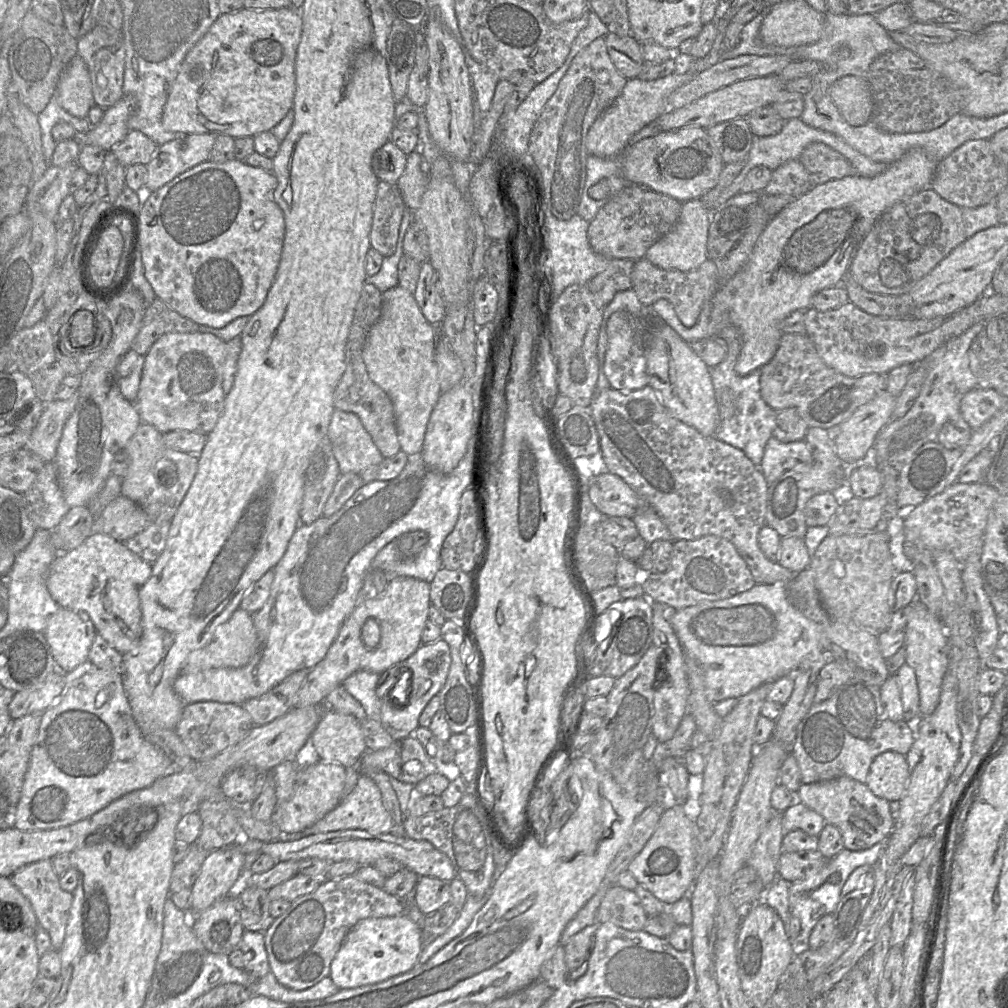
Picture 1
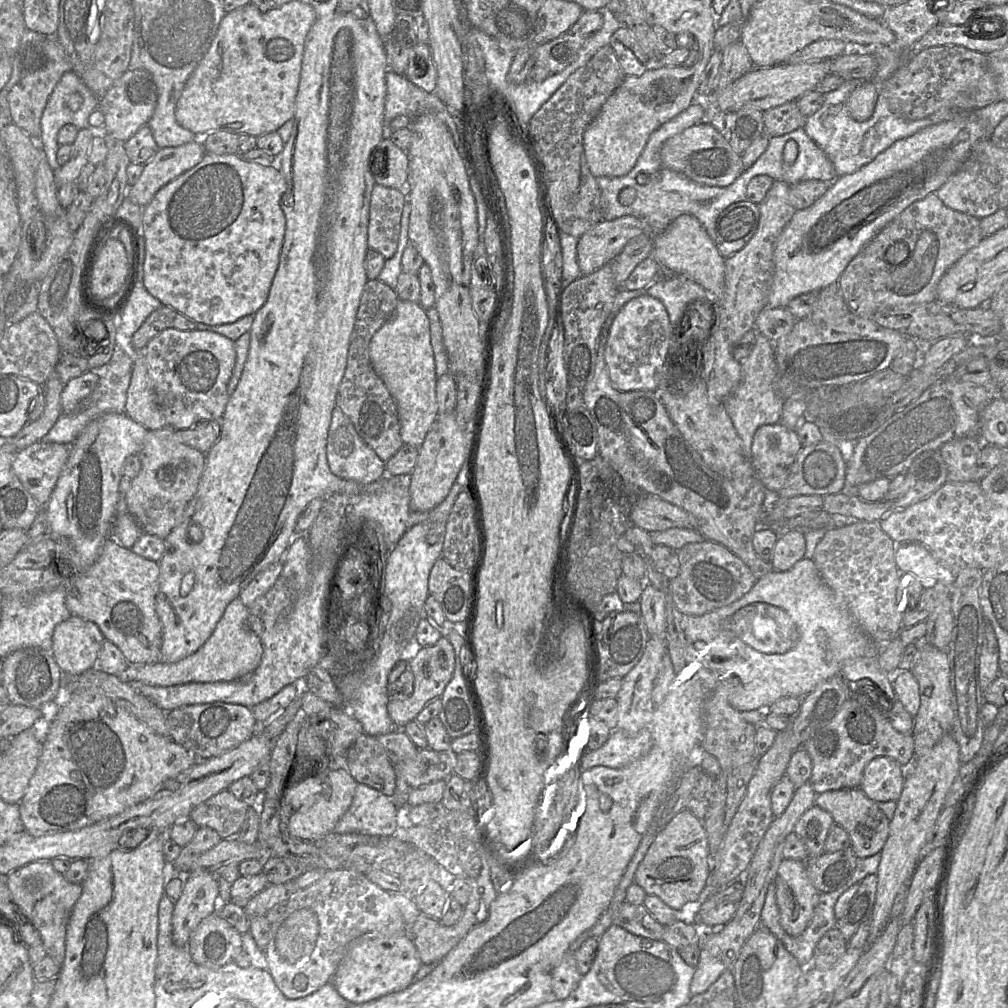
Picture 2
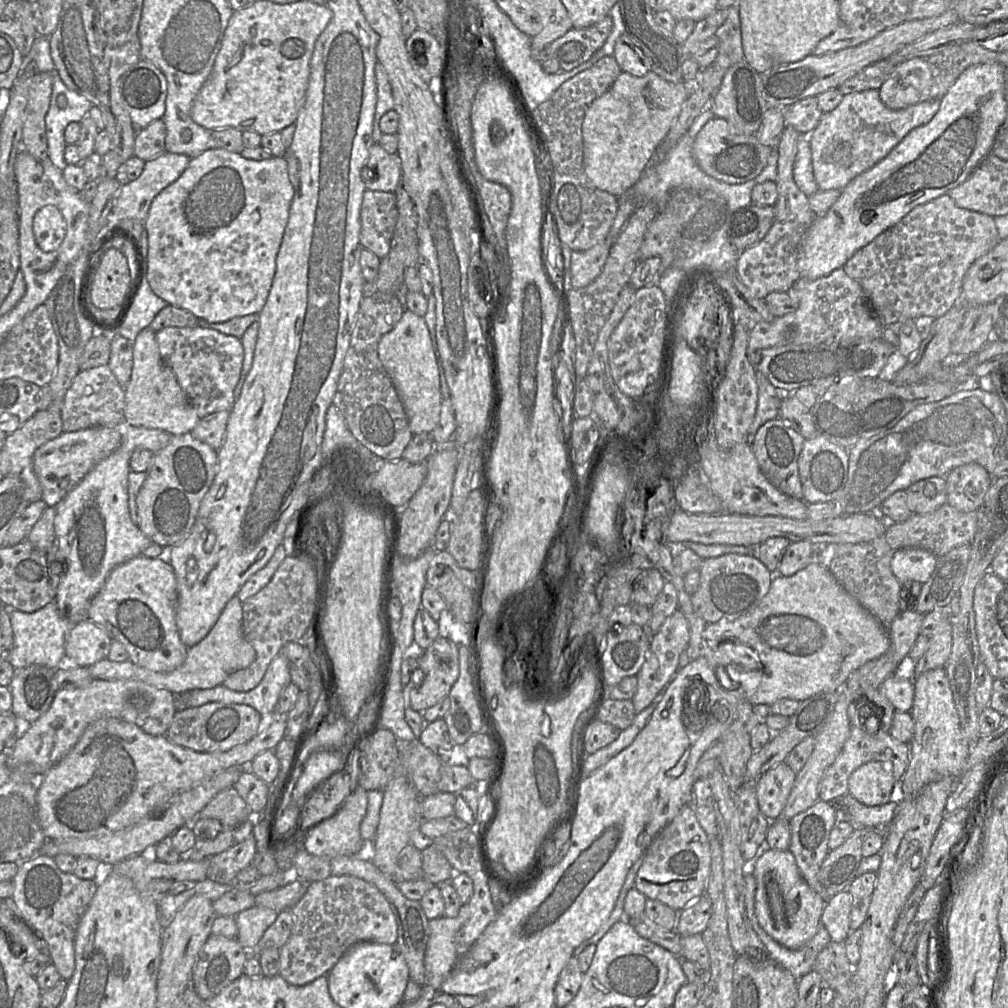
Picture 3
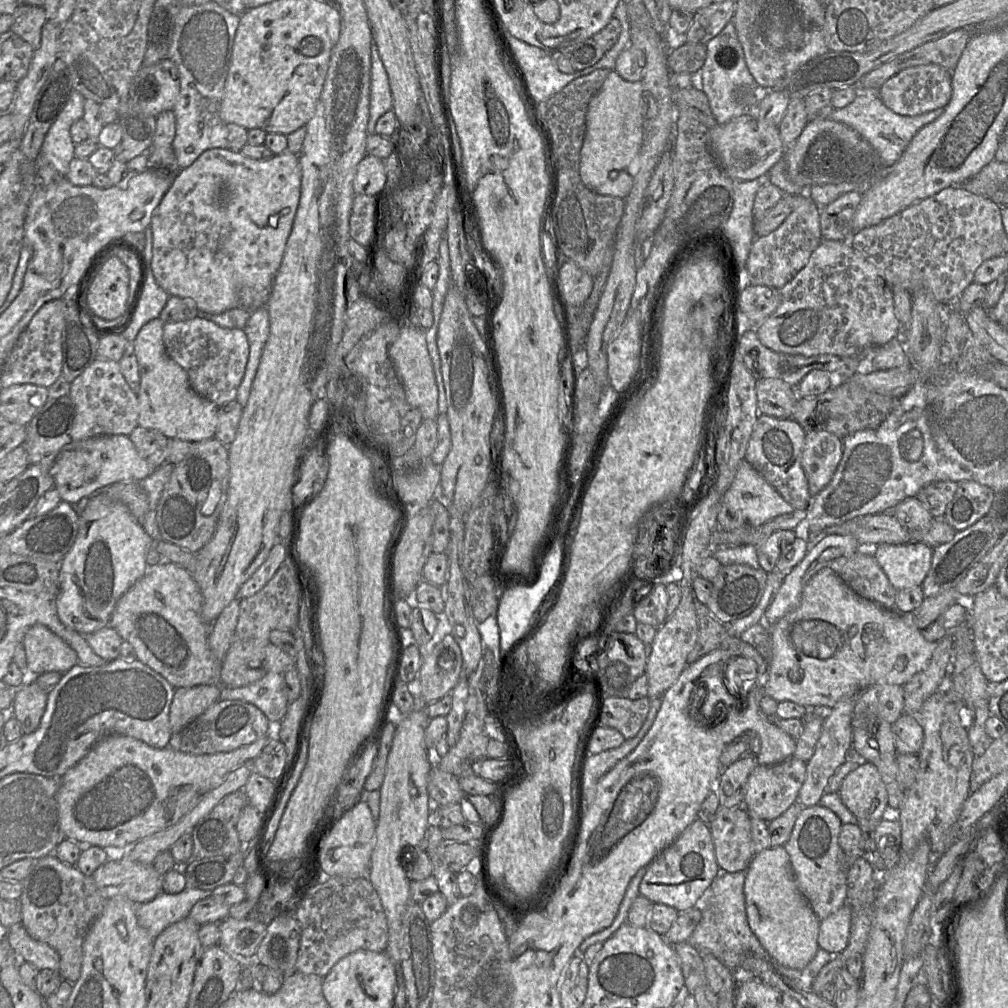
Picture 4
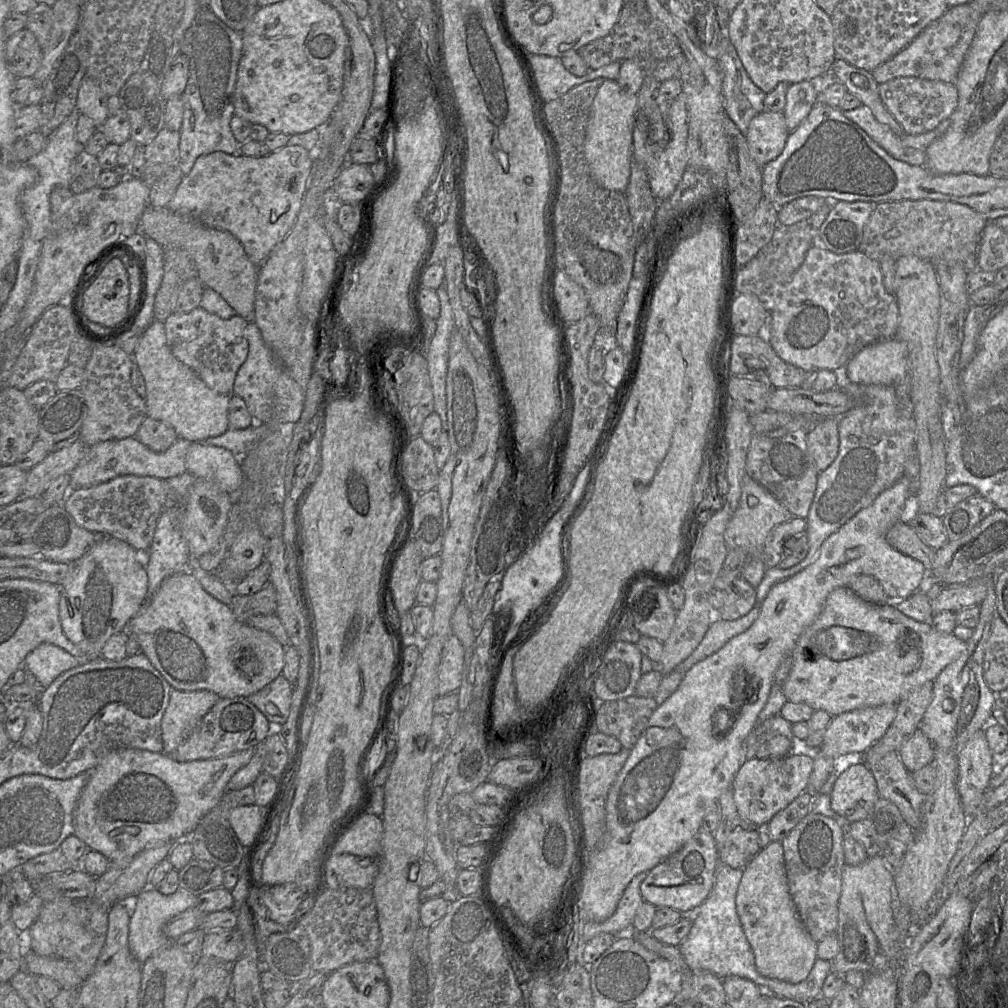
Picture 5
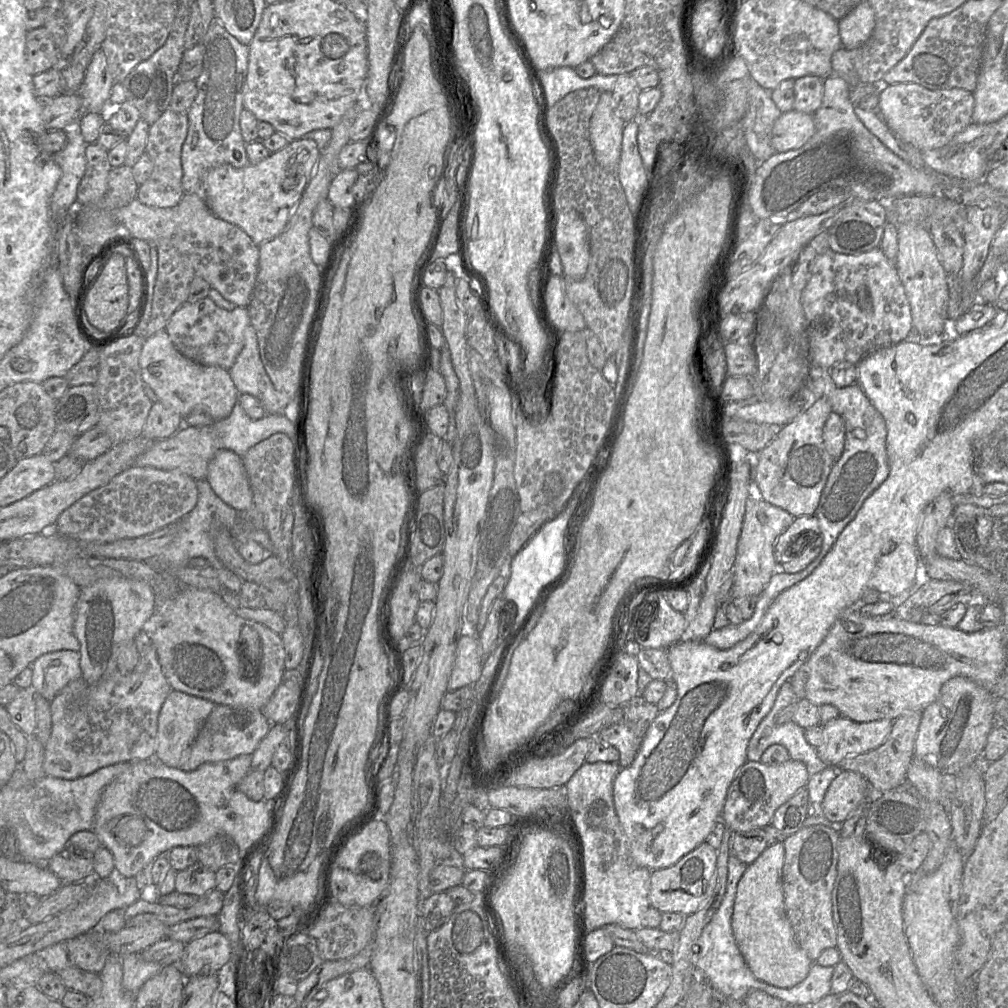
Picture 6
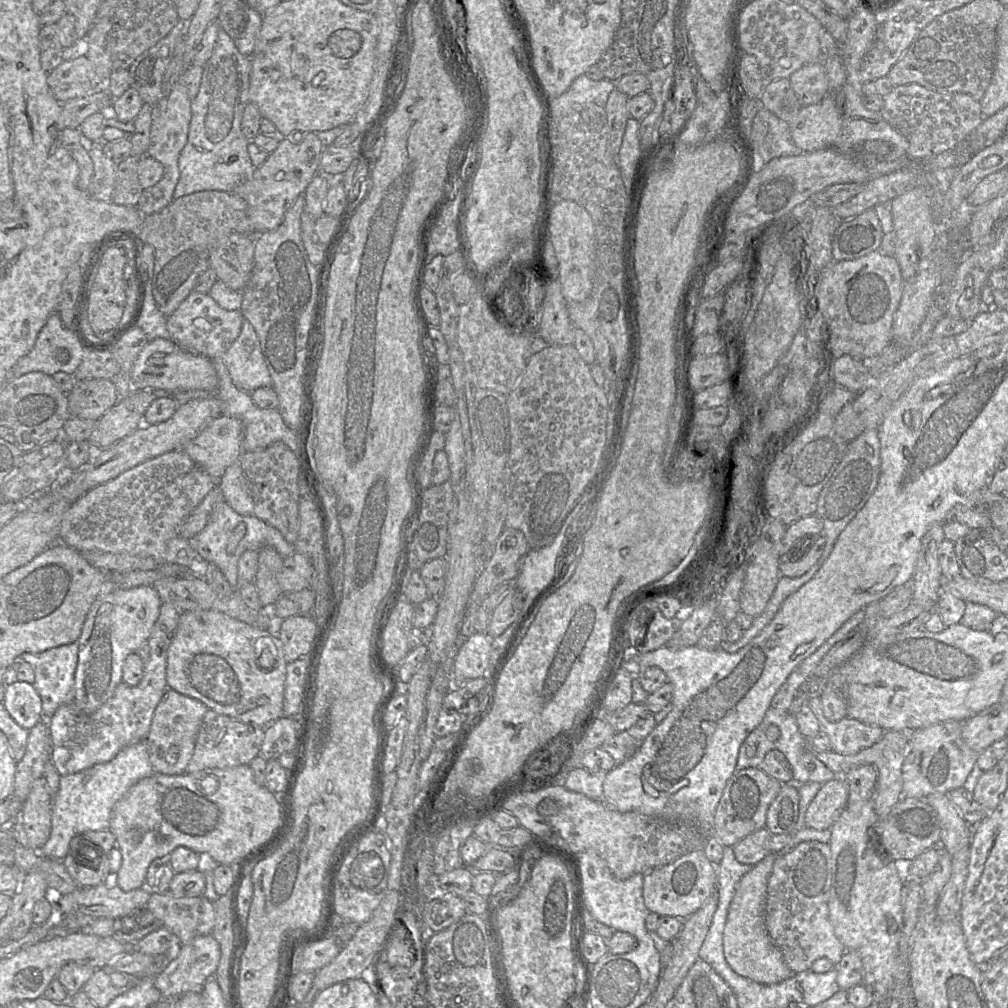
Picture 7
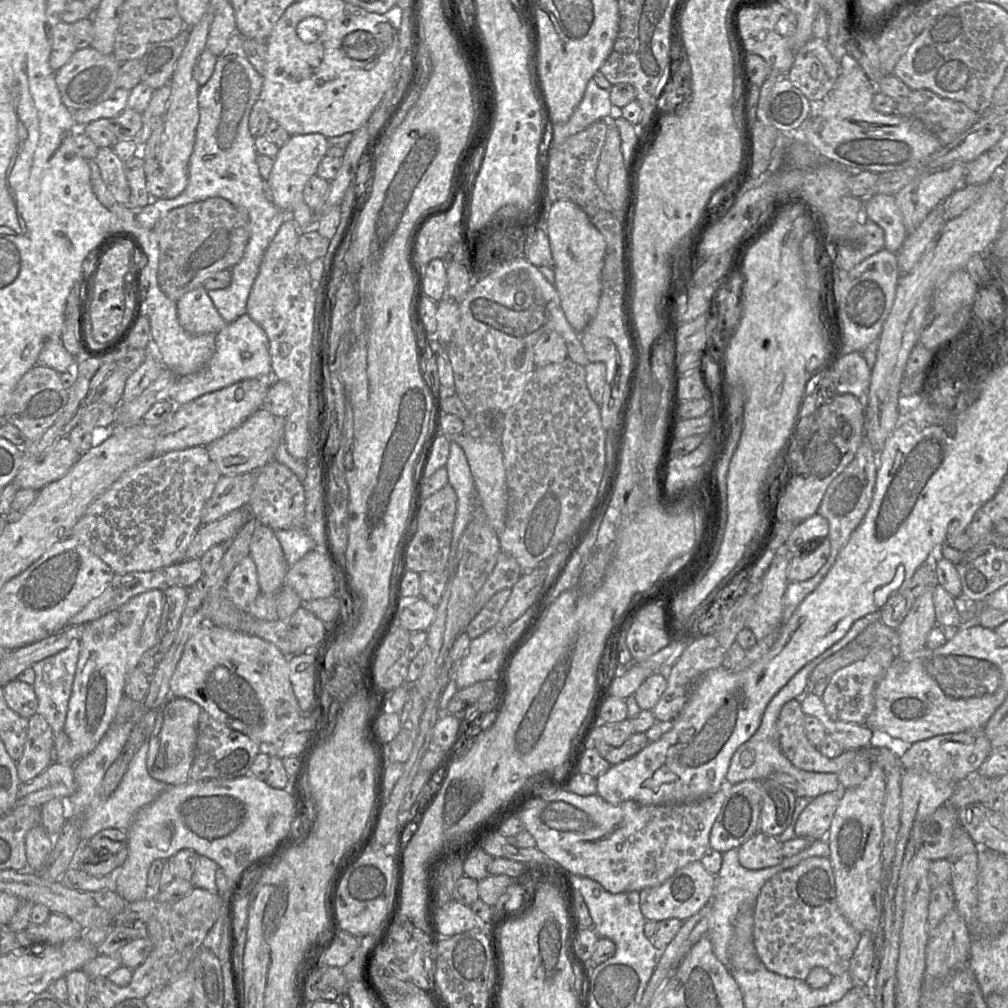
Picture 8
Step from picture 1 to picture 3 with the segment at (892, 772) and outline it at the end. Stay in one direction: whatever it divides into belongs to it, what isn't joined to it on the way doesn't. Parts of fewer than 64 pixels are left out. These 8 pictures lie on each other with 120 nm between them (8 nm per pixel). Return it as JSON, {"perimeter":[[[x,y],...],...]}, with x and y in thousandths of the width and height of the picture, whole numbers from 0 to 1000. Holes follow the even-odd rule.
{"perimeter":[[[862,755],[847,764],[841,773],[841,788],[860,800],[883,795],[888,773],[881,756]]]}

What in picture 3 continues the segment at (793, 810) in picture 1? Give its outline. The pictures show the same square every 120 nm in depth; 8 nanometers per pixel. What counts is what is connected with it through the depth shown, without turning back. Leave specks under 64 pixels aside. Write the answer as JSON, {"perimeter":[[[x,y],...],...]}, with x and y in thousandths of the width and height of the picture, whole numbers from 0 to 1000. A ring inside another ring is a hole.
{"perimeter":[[[813,793],[800,805],[791,808],[784,813],[785,836],[783,844],[787,846],[798,873],[806,883],[815,890],[818,896],[822,894],[824,889],[813,874],[812,867],[823,844],[821,840],[823,825],[831,813],[832,803],[826,797]]]}

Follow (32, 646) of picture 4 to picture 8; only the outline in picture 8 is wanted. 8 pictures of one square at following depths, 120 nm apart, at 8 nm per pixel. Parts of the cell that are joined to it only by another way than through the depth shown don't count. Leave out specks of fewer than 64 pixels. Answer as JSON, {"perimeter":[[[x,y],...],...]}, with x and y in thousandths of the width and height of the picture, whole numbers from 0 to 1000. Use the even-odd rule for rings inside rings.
{"perimeter":[[[73,635],[66,643],[32,660],[35,666],[33,682],[38,693],[37,706],[45,712],[53,726],[63,723],[79,647],[80,638]]]}

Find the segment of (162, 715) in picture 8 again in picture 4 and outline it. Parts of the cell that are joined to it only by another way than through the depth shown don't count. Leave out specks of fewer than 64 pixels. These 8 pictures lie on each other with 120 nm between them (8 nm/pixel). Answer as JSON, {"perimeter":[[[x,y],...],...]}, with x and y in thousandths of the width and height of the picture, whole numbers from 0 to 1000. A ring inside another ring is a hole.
{"perimeter":[[[203,679],[174,683],[168,706],[171,727],[181,724],[212,698],[218,692],[219,683]]]}

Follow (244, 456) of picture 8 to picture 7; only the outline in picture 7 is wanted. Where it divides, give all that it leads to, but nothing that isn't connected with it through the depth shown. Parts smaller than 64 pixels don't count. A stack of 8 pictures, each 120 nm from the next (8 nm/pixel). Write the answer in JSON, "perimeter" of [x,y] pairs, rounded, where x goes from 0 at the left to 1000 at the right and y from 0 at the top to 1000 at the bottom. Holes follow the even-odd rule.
{"perimeter":[[[219,413],[209,417],[194,435],[181,446],[206,471],[216,476],[224,464],[237,457],[241,422],[234,414]]]}

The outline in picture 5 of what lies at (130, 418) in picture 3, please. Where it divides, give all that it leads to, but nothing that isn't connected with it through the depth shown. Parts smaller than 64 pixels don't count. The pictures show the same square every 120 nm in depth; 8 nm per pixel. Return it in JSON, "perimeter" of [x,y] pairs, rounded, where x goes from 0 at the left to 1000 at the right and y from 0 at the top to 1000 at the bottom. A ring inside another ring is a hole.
{"perimeter":[[[152,317],[141,329],[132,349],[145,383],[145,413],[169,421],[177,434],[189,438],[202,438],[227,426],[226,401],[228,392],[210,388],[186,362],[169,347],[163,319]]]}

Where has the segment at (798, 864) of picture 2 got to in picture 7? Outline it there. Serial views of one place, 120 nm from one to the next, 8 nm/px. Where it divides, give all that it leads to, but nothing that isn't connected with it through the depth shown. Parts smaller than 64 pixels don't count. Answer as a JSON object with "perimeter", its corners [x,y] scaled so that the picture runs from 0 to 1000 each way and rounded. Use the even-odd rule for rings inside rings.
{"perimeter":[[[765,845],[735,871],[717,925],[718,948],[725,961],[758,977],[776,974],[788,966],[779,956],[775,944],[765,935],[758,917],[761,876],[770,851],[771,847]]]}

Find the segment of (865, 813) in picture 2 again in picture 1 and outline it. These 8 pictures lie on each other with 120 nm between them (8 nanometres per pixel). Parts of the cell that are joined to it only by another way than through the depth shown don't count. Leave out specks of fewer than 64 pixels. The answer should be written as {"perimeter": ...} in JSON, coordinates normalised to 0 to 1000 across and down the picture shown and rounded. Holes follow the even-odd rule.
{"perimeter":[[[840,770],[796,778],[790,794],[813,807],[819,816],[829,819],[837,840],[845,844],[859,843],[879,834],[887,820],[889,809],[884,806],[882,795],[869,790],[859,778]]]}

